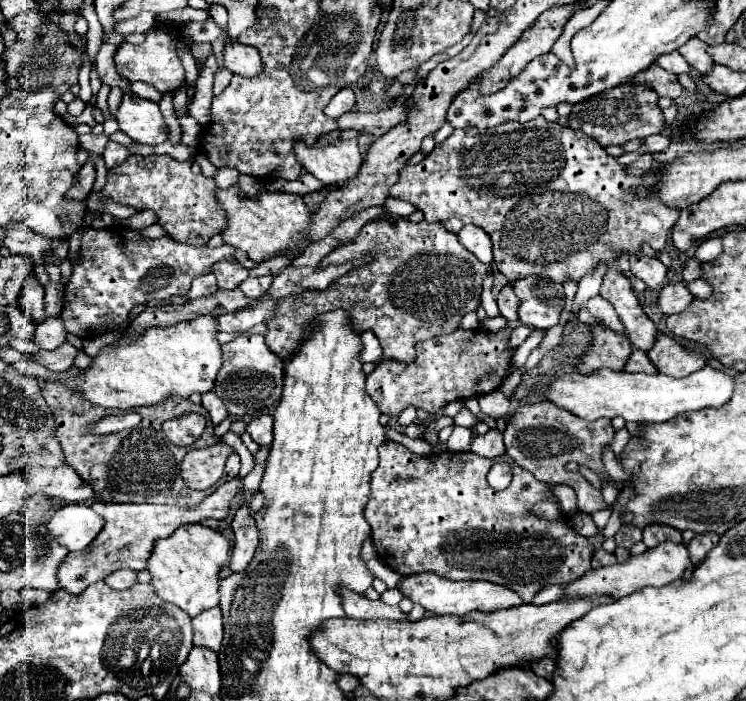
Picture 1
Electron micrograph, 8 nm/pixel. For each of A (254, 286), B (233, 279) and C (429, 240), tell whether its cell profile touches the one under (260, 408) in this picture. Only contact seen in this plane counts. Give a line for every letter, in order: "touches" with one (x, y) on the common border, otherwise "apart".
A: apart
B: apart
C: touches (271, 350)

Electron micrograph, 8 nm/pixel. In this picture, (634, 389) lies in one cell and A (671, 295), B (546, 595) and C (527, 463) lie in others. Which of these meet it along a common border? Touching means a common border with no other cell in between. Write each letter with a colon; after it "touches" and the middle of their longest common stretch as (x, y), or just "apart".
A: apart
B: apart
C: touches (574, 413)

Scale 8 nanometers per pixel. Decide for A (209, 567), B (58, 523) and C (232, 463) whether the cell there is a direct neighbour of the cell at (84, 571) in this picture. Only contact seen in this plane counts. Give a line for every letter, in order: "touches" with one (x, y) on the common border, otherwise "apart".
A: touches (167, 537)
B: touches (99, 532)
C: touches (228, 479)

